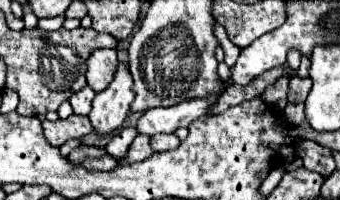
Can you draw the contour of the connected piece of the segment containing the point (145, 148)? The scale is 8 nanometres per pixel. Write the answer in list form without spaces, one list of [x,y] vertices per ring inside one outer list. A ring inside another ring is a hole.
[[[138,134],[128,150],[128,156],[122,164],[132,164],[132,162],[140,162],[140,160],[146,160],[154,150],[150,148],[150,138],[148,136],[142,136]]]

